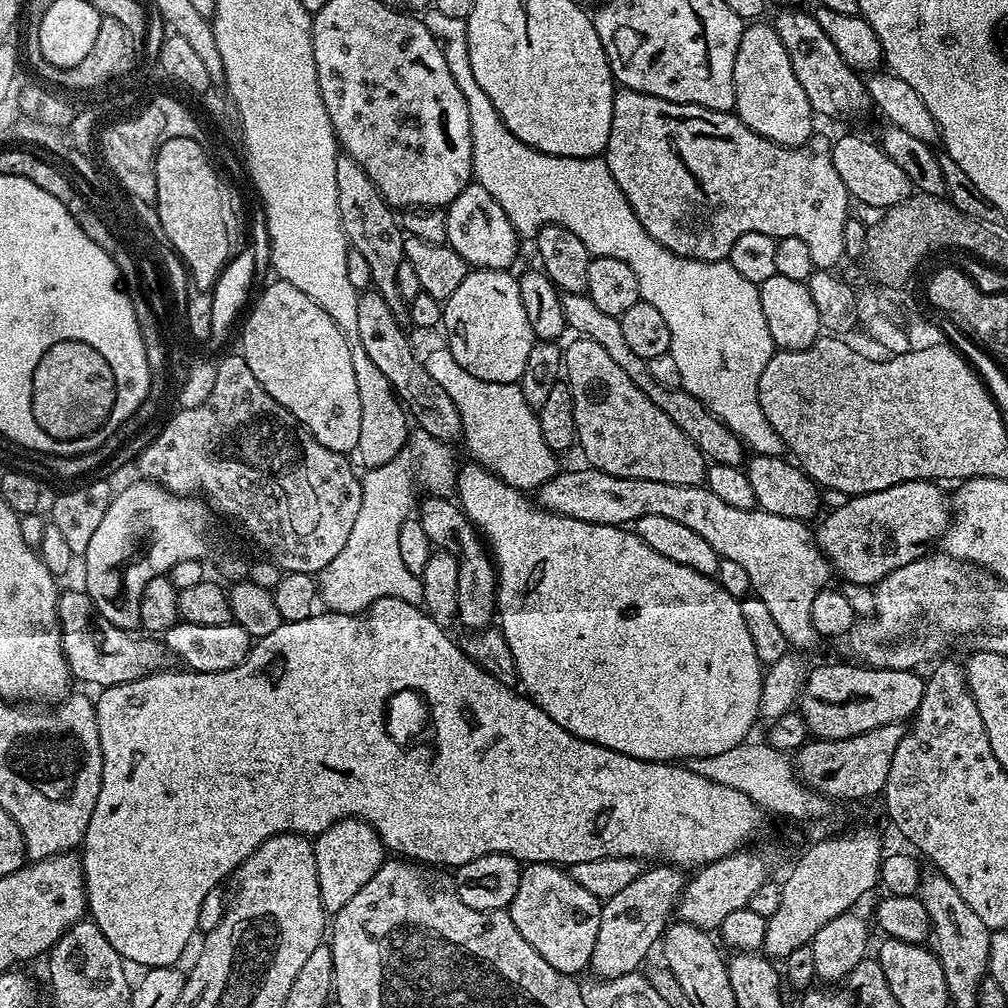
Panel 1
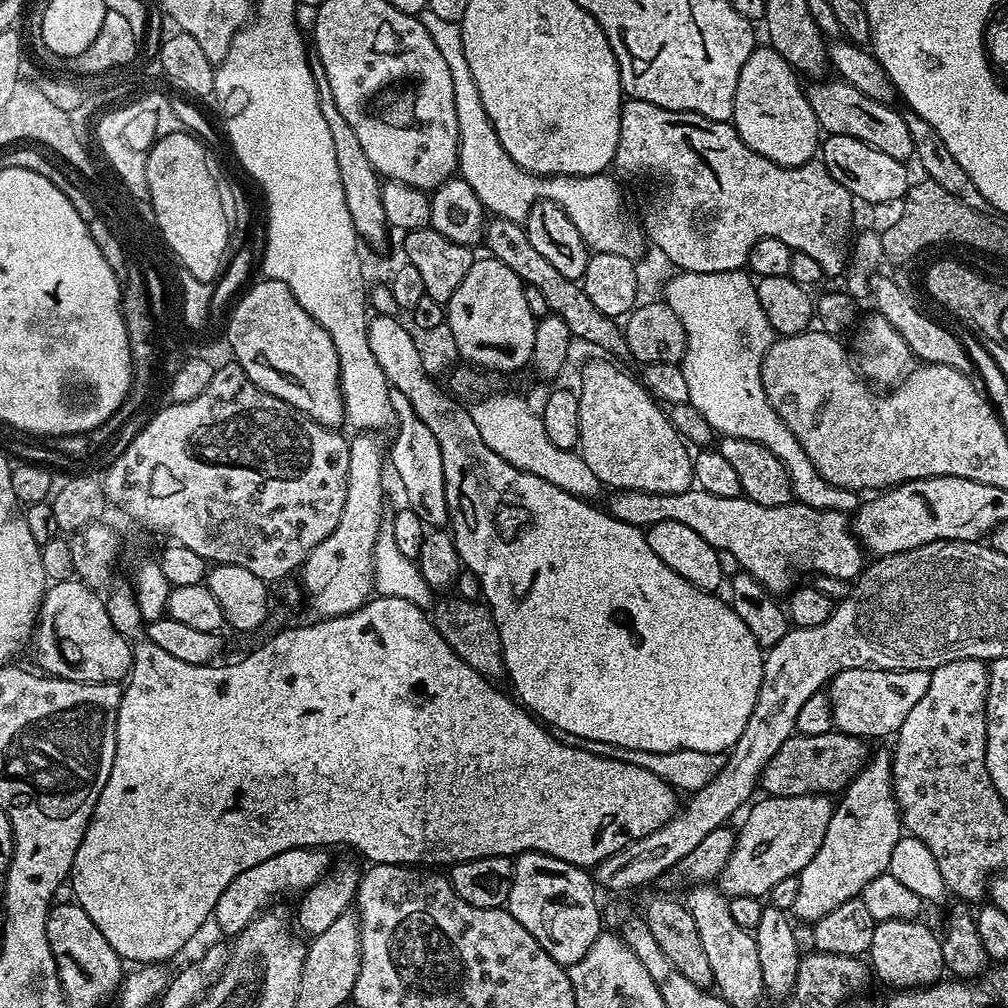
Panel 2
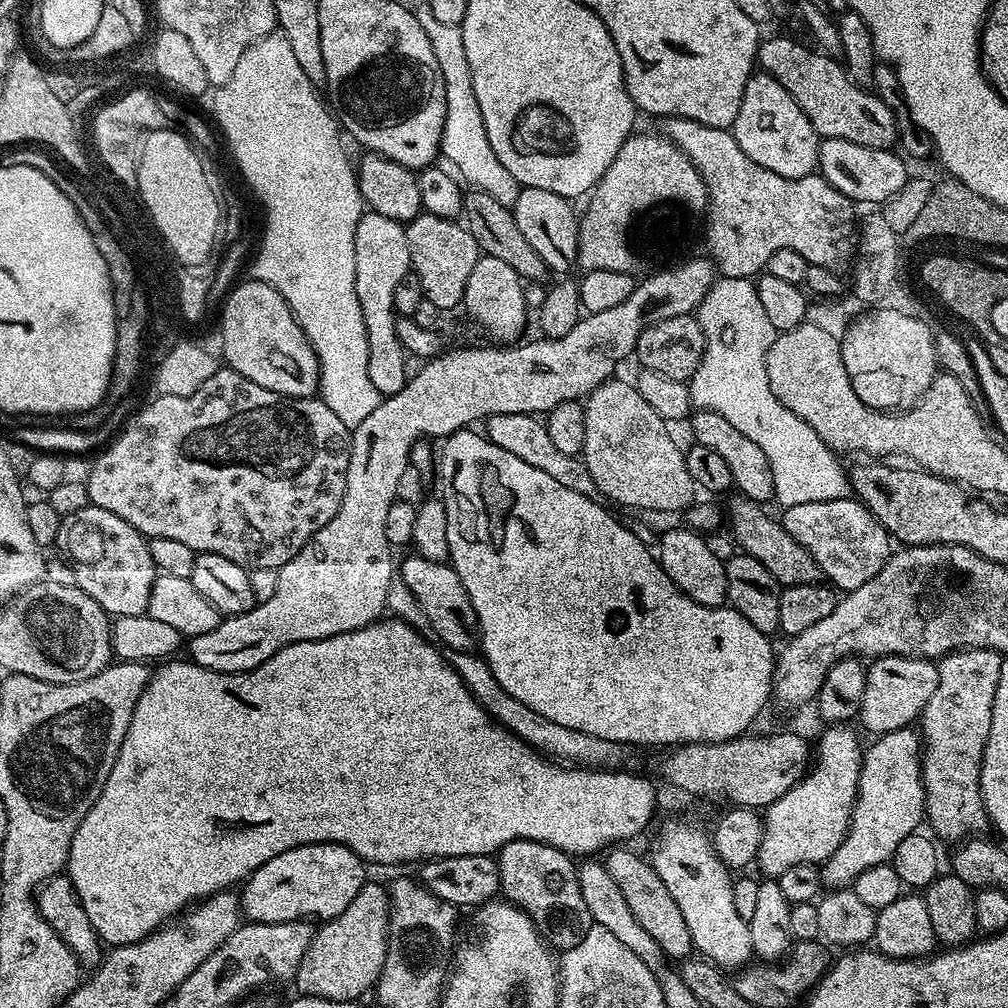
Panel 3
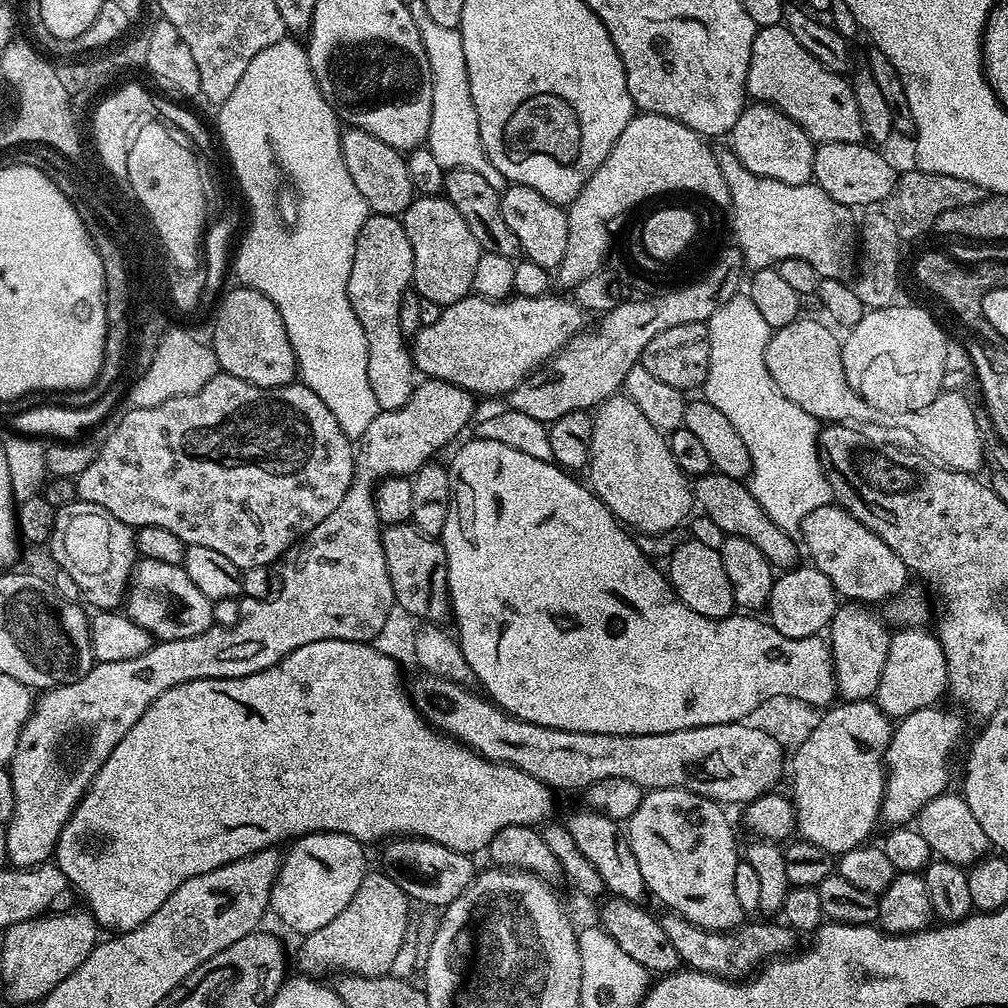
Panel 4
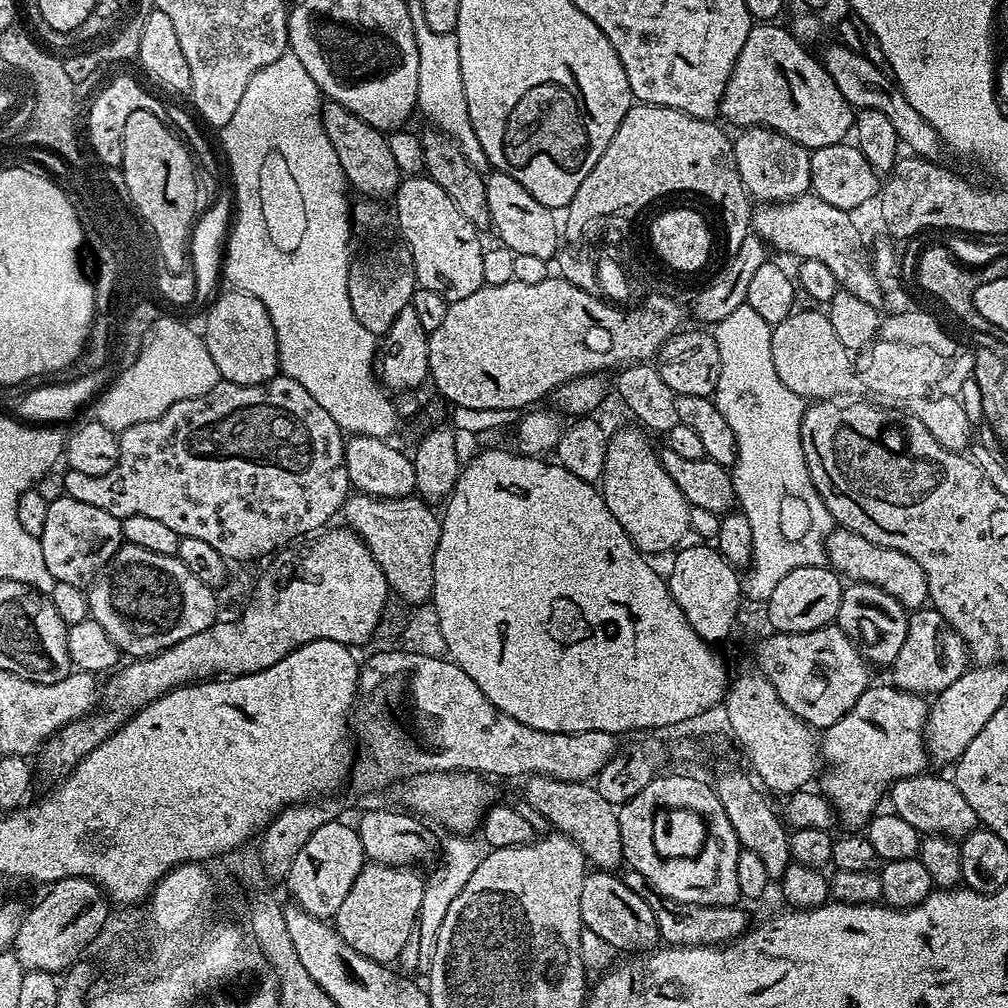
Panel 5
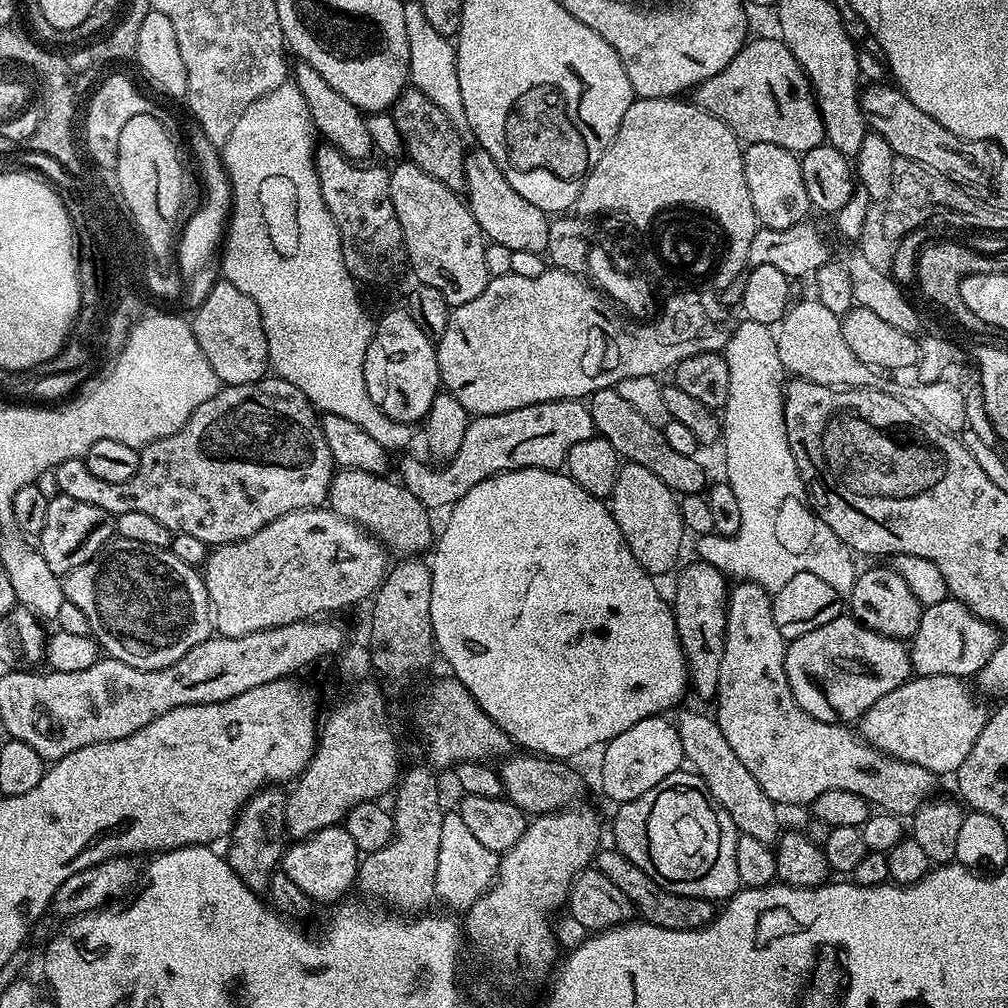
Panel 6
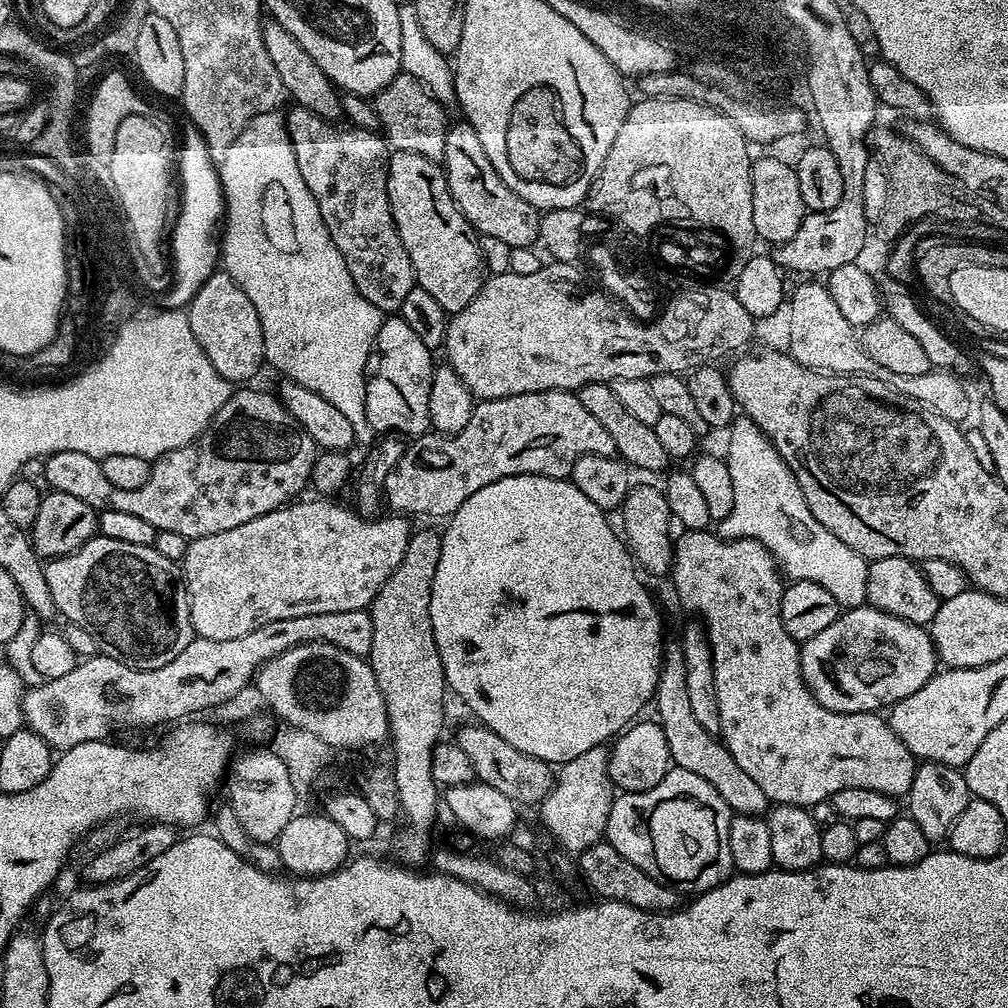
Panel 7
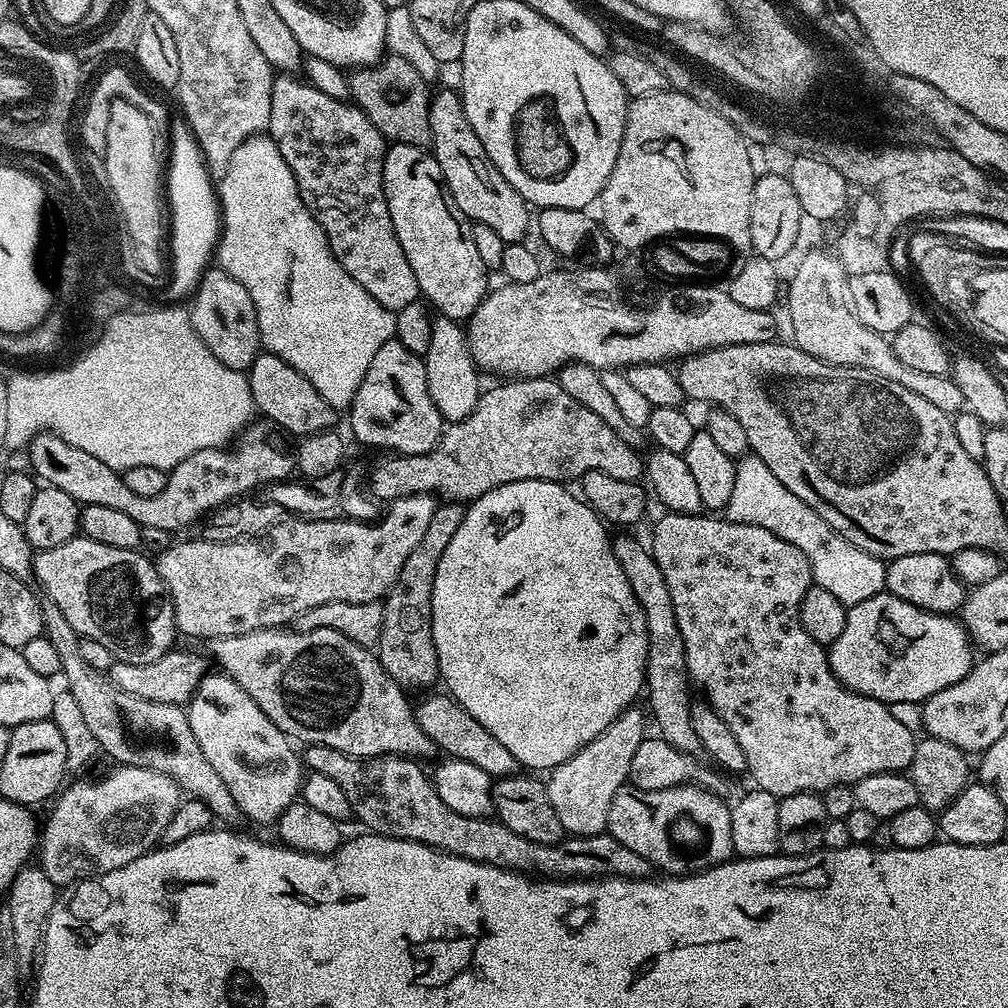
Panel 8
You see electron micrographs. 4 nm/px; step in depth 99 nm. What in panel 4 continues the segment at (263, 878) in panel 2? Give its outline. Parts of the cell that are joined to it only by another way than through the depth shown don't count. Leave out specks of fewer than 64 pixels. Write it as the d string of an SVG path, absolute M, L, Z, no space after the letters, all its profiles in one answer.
M312 832L308 836L299 837L291 841L289 852L283 853L280 862L280 873L272 887L271 915L277 916L288 928L293 928L299 934L307 934L314 930L322 930L326 922L331 922L346 910L350 898L362 886L362 878L366 875L364 868L365 845L360 841L350 838L346 834L337 832Z

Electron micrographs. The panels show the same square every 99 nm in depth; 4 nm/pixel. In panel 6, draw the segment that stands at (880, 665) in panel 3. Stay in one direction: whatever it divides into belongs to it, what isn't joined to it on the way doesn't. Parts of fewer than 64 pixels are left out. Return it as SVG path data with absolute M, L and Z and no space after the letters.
M951 598L924 608L920 625L910 641L912 670L917 676L975 677L998 650L1001 633L989 620L978 618L963 604Z

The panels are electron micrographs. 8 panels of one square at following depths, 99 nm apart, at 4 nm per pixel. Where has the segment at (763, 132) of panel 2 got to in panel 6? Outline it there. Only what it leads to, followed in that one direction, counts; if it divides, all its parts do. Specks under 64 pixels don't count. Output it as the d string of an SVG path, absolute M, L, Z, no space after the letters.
M770 142L749 144L743 149L746 186L750 189L750 202L754 202L757 221L765 228L786 230L801 223L810 212L806 182L802 182L802 166L797 153Z

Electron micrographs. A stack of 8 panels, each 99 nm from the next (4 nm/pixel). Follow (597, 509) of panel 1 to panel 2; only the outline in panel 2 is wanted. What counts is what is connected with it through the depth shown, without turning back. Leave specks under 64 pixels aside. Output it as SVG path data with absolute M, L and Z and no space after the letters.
M695 486L674 494L616 490L611 495L612 501L606 504L607 511L622 522L637 526L682 522L682 526L695 530L716 550L734 554L741 569L758 578L758 582L777 598L793 591L797 583L796 572L855 581L866 567L866 553L850 531L849 517L843 512L811 508L799 502L758 506L758 502L743 494L718 498L718 494L703 492Z

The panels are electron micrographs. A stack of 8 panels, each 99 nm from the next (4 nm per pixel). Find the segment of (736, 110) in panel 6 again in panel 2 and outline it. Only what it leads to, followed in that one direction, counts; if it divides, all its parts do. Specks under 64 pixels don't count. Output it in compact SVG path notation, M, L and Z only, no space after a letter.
M839 78L821 79L813 88L807 89L808 101L818 118L821 129L828 136L849 136L858 138L882 154L905 162L913 159L915 144L911 141L905 113L895 112L892 104L883 104L874 98L866 98L862 90L854 90L845 80Z

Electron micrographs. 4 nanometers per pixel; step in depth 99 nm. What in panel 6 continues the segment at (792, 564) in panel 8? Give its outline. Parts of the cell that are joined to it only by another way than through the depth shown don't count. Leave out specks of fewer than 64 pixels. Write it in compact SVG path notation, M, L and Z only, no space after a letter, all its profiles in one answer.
M737 583L728 594L728 621L722 650L722 671L718 673L718 690L714 697L714 719L726 742L730 742L734 754L738 754L742 766L746 766L746 770L754 774L758 786L762 786L768 797L780 806L808 806L818 798L818 794L826 794L826 790L850 790L857 792L863 800L867 800L869 805L877 809L891 812L901 818L911 817L912 813L935 793L932 791L938 783L936 773L914 762L887 756L849 725L818 722L818 718L810 718L810 714L806 714L806 710L798 706L788 685L787 649L788 644L783 634L778 630L778 626L774 626L772 596L769 592L757 584Z

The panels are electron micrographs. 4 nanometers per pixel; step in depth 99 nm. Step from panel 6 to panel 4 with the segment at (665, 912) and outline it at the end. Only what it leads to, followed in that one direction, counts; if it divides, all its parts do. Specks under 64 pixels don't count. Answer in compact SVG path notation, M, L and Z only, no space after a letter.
M675 914L659 917L662 930L678 952L681 965L694 972L709 972L722 980L743 981L751 977L765 962L783 957L797 947L798 933L783 922L777 924L741 923L730 932L711 932Z

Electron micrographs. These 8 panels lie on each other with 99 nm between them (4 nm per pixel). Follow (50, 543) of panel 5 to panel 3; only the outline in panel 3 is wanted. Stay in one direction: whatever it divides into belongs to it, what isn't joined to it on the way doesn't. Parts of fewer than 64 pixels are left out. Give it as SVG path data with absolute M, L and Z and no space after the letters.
M89 504L63 521L62 544L68 547L66 556L76 575L76 587L90 594L109 617L147 613L150 590L158 573L154 558L150 558L148 540L130 522Z

